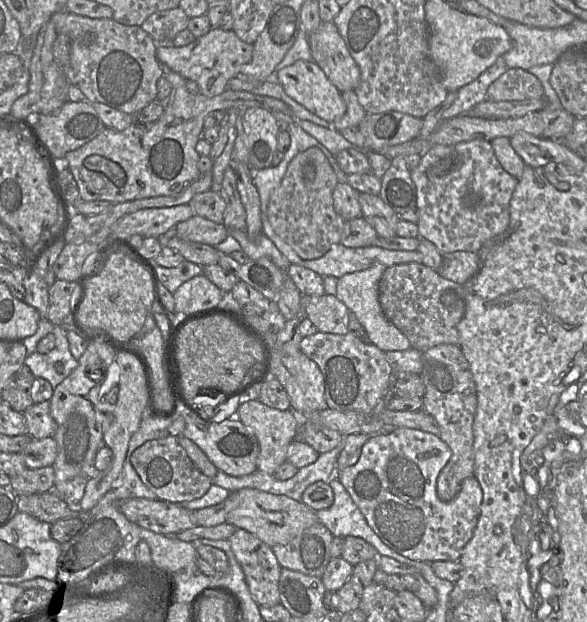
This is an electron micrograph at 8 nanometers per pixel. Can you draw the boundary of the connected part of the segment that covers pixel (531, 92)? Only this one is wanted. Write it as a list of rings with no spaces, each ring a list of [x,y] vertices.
[[[508,69],[488,88],[486,100],[523,101],[542,98],[544,89],[540,80],[523,69]]]

